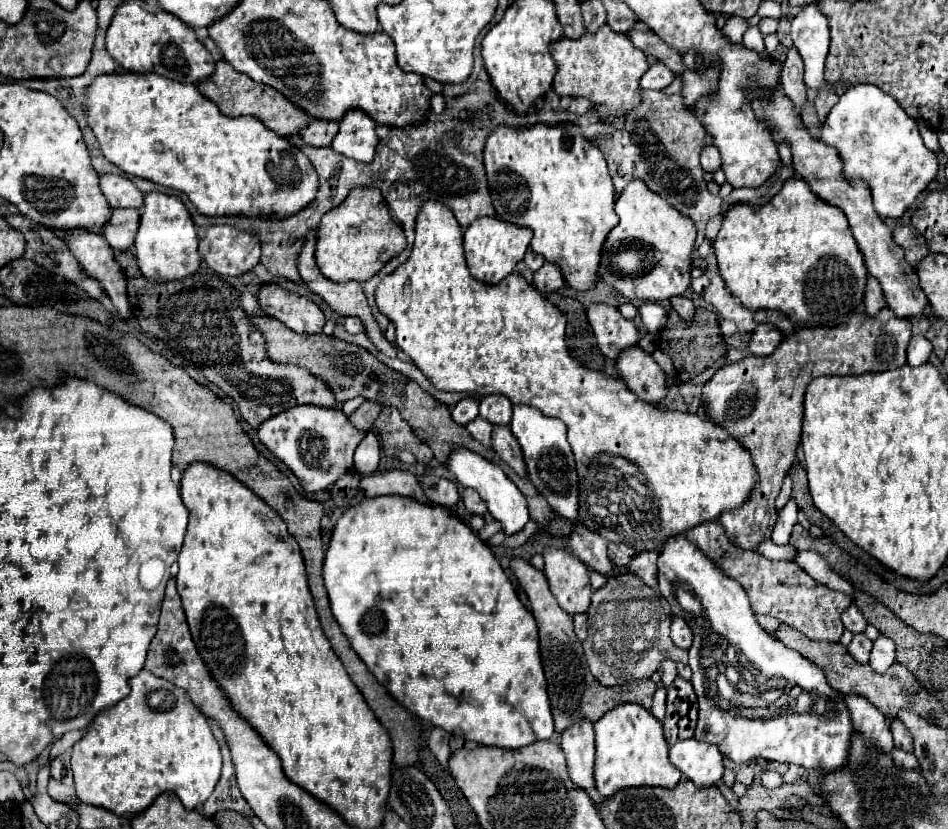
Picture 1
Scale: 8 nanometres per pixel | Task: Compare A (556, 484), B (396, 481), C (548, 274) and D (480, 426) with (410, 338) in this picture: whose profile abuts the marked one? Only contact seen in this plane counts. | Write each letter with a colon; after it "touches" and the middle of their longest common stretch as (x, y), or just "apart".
A: touches (567, 442)
B: apart
C: touches (538, 289)
D: apart

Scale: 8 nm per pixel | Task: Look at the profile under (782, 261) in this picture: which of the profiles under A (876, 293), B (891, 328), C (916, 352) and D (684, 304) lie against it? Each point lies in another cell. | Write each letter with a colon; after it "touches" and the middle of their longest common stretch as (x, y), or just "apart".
A: touches (864, 289)
B: touches (822, 325)
C: apart
D: apart

